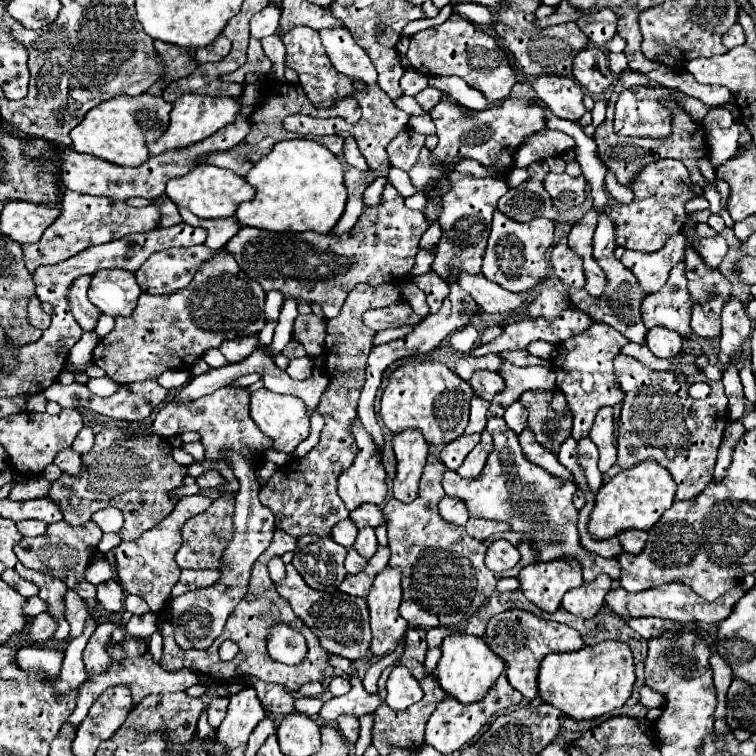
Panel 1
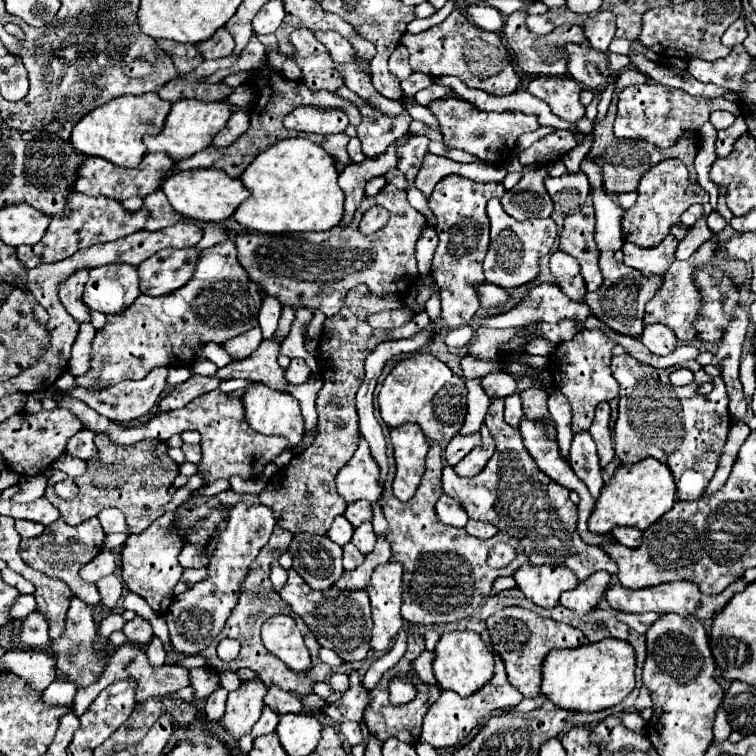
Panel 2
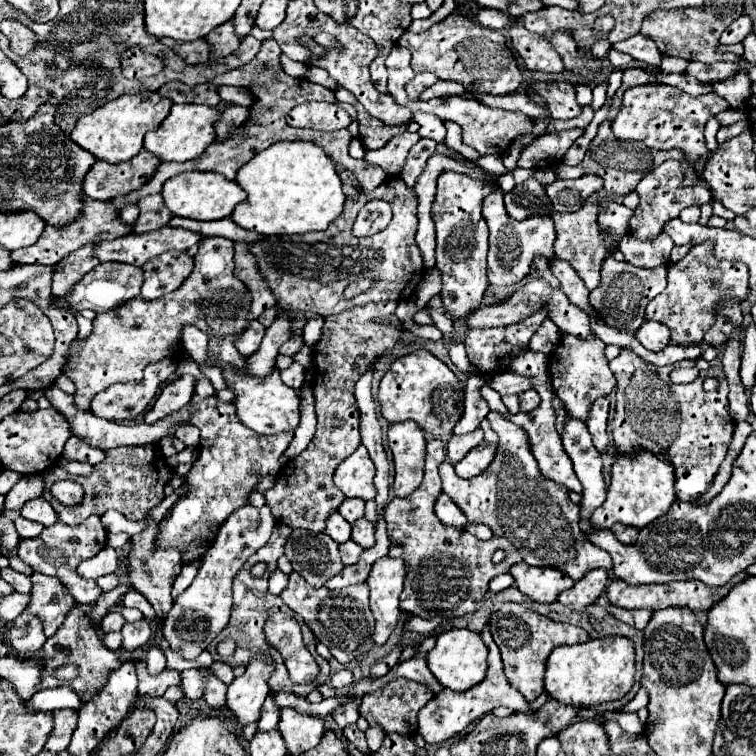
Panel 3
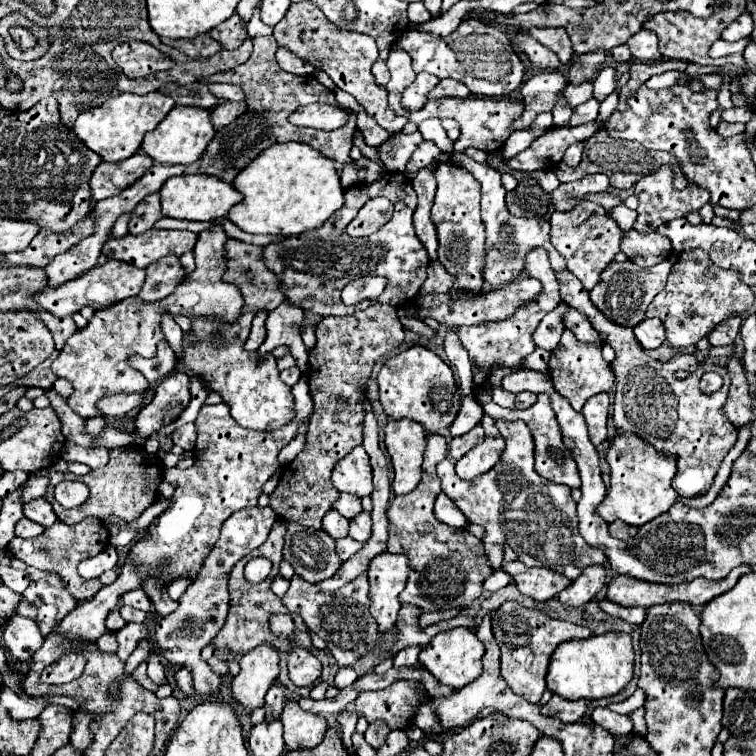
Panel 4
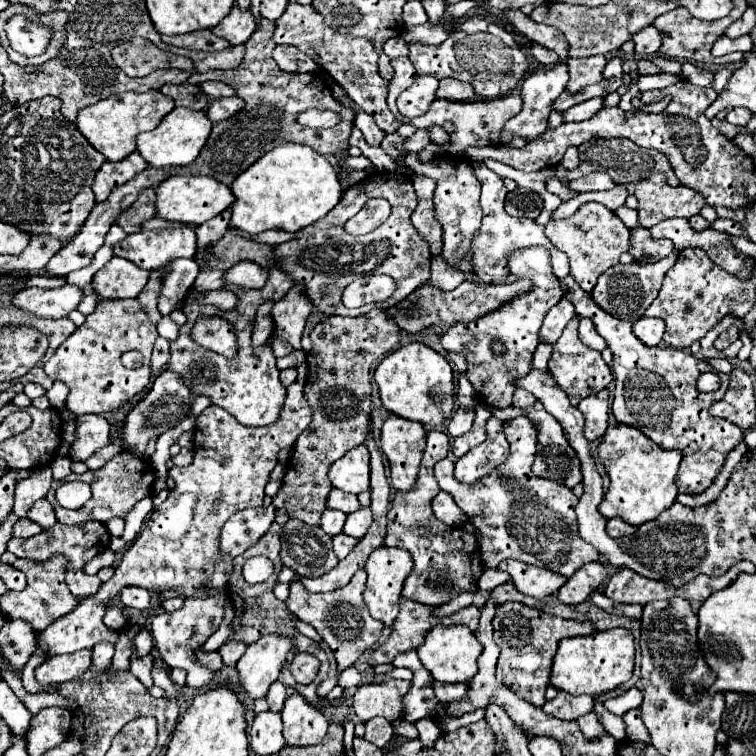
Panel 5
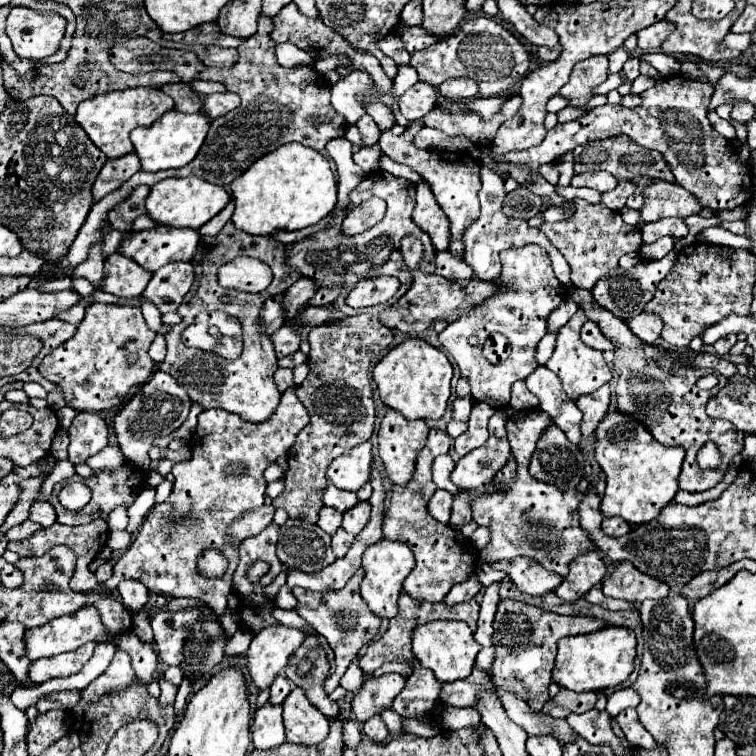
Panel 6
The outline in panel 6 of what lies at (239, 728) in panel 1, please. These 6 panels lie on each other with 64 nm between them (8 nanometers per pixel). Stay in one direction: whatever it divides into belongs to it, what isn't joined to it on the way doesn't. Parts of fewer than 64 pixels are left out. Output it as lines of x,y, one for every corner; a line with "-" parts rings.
282,624
268,626
252,638
246,652
246,672
258,692
266,690
274,682
280,670
288,664
290,654
294,654
304,638
304,632

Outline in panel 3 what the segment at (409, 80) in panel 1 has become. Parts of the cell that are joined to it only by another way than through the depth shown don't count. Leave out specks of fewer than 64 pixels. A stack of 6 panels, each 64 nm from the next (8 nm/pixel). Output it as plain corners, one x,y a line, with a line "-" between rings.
416,74
416,76
414,76
414,78
404,86
408,98
410,98
410,100
418,100
420,92
422,92
424,88
432,86
436,80
438,80
438,78
432,76
432,74

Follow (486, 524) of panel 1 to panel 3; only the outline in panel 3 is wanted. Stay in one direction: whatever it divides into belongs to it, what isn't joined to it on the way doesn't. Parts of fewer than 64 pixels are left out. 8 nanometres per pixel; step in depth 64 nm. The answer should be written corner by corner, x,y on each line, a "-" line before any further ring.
468,522
468,524
466,524
466,530
468,530
470,534
474,534
476,538
480,538
480,540
488,540
488,538
492,538
492,530
490,530
486,524

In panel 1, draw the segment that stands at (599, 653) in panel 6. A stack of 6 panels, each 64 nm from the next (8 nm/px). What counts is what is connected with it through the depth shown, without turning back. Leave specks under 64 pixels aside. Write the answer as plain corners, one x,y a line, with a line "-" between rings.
606,640
594,646
584,646
576,652
548,654
538,670
538,698
556,706
568,718
582,722
600,718
614,708
624,706
634,686
634,660
630,646
616,640

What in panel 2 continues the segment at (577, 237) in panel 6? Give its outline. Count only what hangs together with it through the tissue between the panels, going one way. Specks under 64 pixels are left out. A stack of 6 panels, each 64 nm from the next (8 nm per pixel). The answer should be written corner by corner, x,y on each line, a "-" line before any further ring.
594,208
564,218
564,230
560,234
560,248
578,258
586,290
594,292
602,286
602,272
598,268
598,252
594,242

